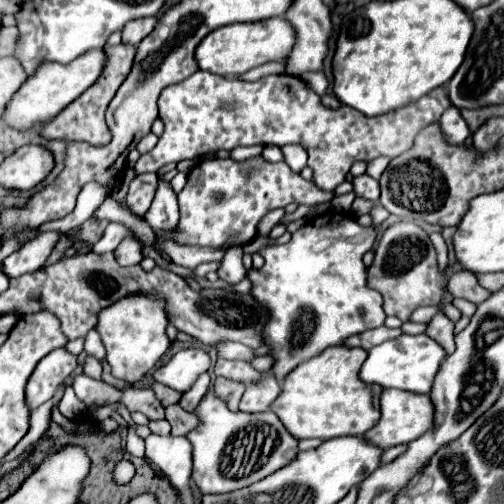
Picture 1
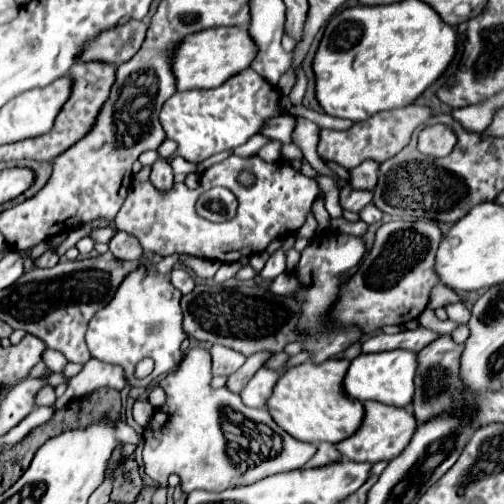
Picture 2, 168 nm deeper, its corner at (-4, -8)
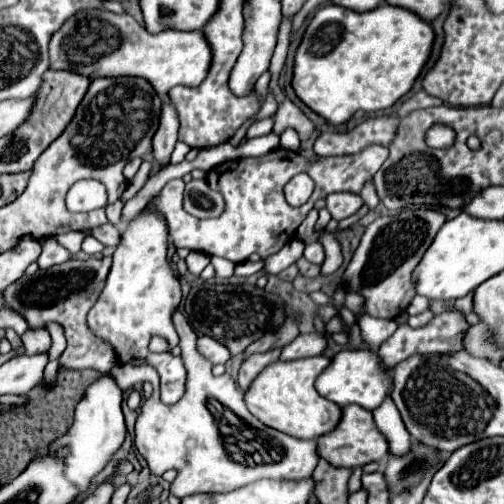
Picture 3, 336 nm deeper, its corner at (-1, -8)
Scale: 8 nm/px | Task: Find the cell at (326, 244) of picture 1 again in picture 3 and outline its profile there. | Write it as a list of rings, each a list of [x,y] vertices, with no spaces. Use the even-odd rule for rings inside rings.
[[[319,242],[307,244],[305,250],[303,250],[303,256],[305,256],[309,262],[313,262],[313,264],[323,264],[323,260],[325,260],[325,252],[323,252],[323,248],[321,248]]]

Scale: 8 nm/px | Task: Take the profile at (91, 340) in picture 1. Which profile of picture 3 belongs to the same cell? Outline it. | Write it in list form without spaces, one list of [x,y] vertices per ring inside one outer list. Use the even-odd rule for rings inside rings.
[[[173,312],[173,326],[179,334],[181,358],[187,366],[187,392],[177,404],[165,406],[159,402],[159,374],[151,366],[117,364],[109,372],[115,376],[121,390],[145,380],[153,384],[153,394],[141,406],[135,424],[135,446],[147,460],[151,474],[163,474],[169,468],[177,468],[179,474],[171,486],[171,494],[177,498],[205,492],[233,492],[235,488],[247,486],[261,478],[309,478],[319,462],[317,456],[313,456],[313,440],[299,440],[261,424],[245,408],[243,390],[237,388],[237,382],[229,374],[219,378],[211,374],[211,362],[197,352],[197,336],[181,312]]]

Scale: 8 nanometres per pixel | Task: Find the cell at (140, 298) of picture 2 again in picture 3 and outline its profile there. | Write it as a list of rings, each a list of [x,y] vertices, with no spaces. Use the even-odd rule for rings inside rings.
[[[143,208],[123,230],[119,244],[113,252],[113,264],[97,302],[87,314],[89,328],[107,340],[121,364],[149,364],[161,376],[161,402],[175,404],[185,394],[187,372],[181,358],[169,352],[155,354],[149,350],[153,334],[161,334],[169,348],[177,346],[177,332],[169,320],[171,312],[179,308],[181,286],[167,260],[167,220],[157,208]]]

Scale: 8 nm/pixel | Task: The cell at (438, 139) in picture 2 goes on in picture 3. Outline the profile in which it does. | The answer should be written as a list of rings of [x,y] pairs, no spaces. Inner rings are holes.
[[[433,126],[427,132],[427,144],[431,148],[447,148],[449,144],[453,144],[453,130],[445,128],[445,126]]]

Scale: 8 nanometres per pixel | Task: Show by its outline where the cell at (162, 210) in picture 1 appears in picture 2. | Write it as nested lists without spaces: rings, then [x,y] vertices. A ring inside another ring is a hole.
[[[158,158],[158,160],[154,162],[154,166],[152,166],[150,180],[152,180],[152,184],[154,184],[156,190],[160,190],[160,192],[168,192],[168,190],[172,188],[172,184],[174,184],[174,176],[172,176],[172,168],[170,168],[170,164],[168,164],[166,160]]]

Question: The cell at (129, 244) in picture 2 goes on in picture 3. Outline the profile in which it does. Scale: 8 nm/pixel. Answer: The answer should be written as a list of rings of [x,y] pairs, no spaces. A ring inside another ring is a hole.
[[[101,224],[101,226],[95,226],[91,230],[91,236],[97,238],[99,242],[103,242],[105,246],[117,246],[117,240],[121,238],[121,232],[113,226],[113,224]]]

